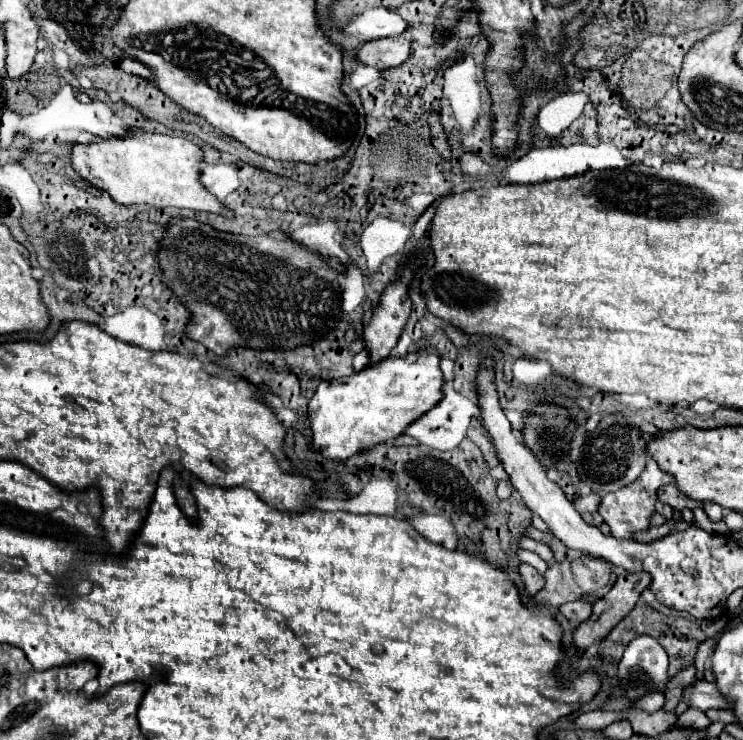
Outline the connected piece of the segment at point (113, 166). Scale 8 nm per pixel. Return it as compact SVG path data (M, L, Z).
M131 130L127 136L99 138L99 142L71 146L71 164L75 172L95 188L109 192L119 204L149 204L155 208L175 206L233 216L231 210L211 196L199 182L201 158L201 148L191 140L145 130Z

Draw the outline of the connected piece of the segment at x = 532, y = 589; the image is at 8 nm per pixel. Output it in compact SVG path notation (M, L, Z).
M521 564L519 574L521 574L523 582L525 582L525 590L527 590L529 596L535 596L545 586L545 578L529 564Z

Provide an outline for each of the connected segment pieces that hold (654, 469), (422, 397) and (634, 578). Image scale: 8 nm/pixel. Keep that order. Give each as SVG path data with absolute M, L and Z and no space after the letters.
M647 460L647 468L645 472L629 486L613 492L613 494L607 494L601 498L601 504L599 504L599 514L603 516L605 524L609 524L611 528L611 534L619 540L633 540L635 534L647 530L651 526L651 518L655 514L655 502L657 502L657 490L659 486L665 486L665 484L671 484L673 482L673 476L665 474L659 470L657 462L655 460Z
M425 348L419 352L407 354L407 358L387 358L381 364L367 366L347 378L321 382L315 390L315 396L309 400L309 420L311 420L311 448L319 452L325 460L347 460L353 454L367 450L375 444L387 442L403 434L409 422L417 420L421 414L429 412L443 396L443 374L439 370L439 354L435 348Z
M647 572L619 574L613 588L593 604L593 616L577 626L573 642L579 650L587 650L597 640L605 638L637 604L641 592L651 584Z

